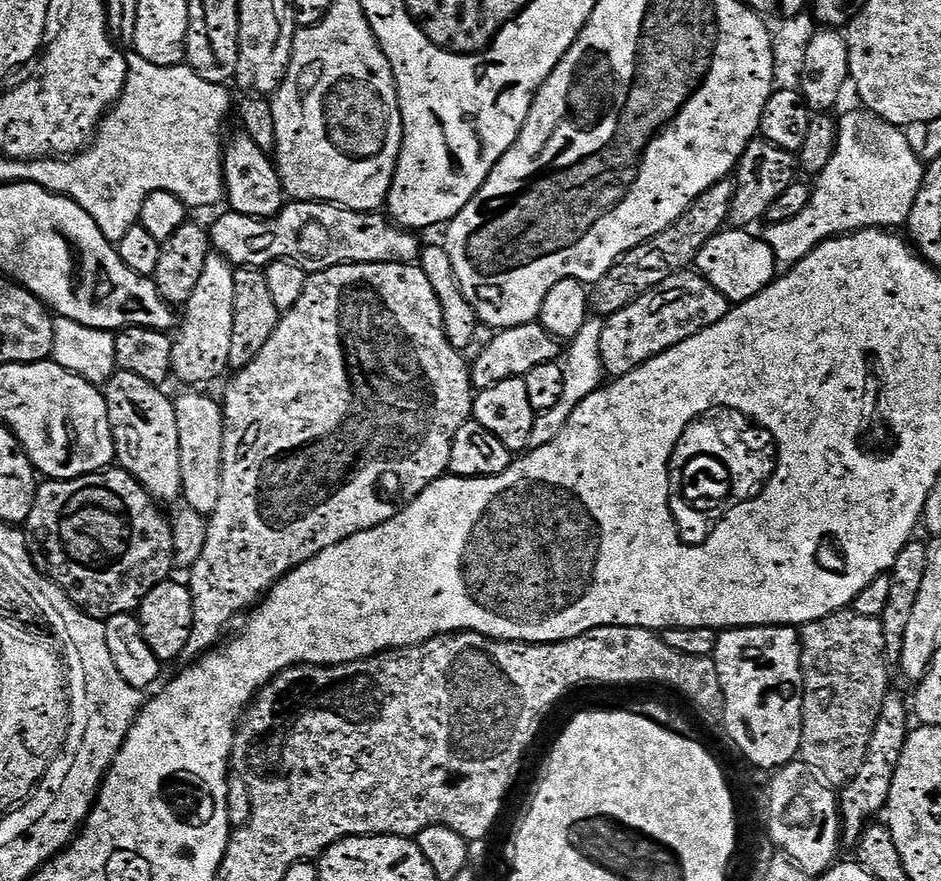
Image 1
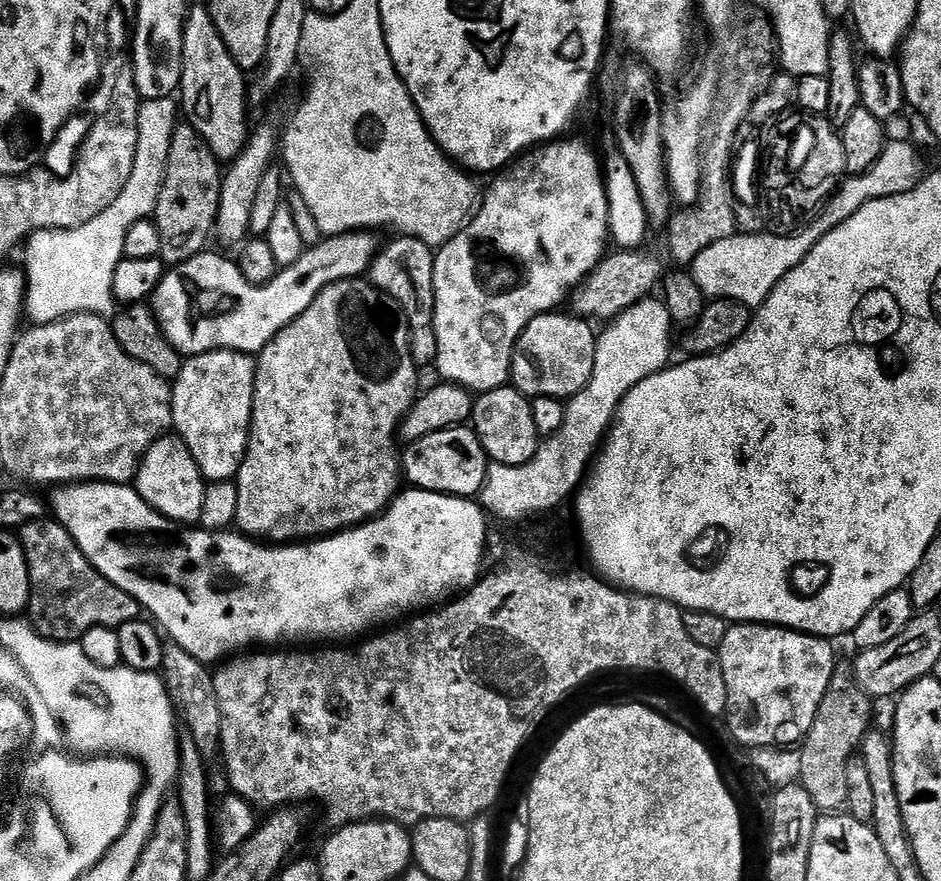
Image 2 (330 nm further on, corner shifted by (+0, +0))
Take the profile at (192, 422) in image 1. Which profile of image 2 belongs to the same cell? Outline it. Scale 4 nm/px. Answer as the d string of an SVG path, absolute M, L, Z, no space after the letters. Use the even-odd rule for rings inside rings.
M204 352L187 357L180 365L180 372L171 381L172 428L194 462L200 467L200 475L208 482L228 482L240 470L244 452L248 449L248 430L252 426L252 395L256 385L256 360L245 352Z

